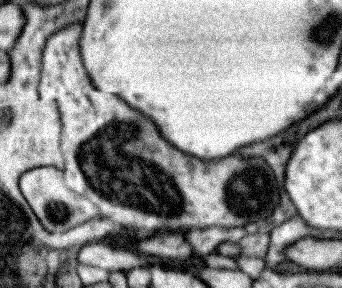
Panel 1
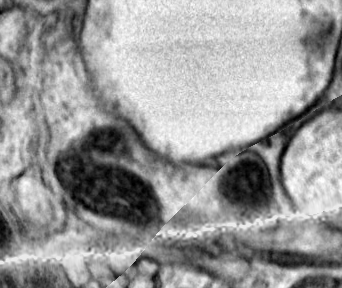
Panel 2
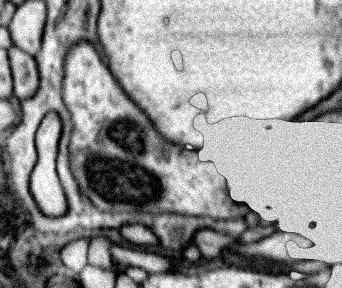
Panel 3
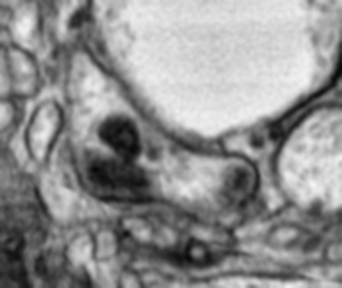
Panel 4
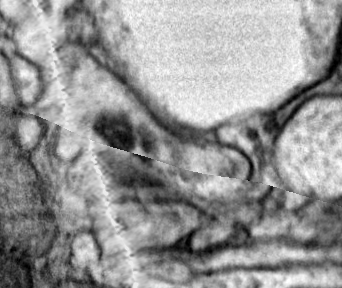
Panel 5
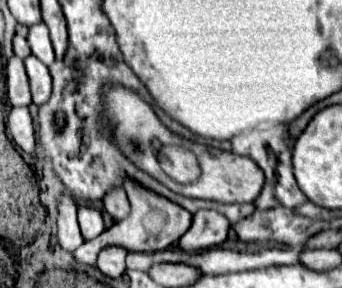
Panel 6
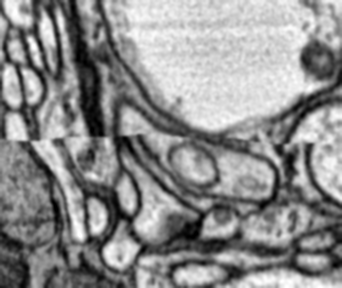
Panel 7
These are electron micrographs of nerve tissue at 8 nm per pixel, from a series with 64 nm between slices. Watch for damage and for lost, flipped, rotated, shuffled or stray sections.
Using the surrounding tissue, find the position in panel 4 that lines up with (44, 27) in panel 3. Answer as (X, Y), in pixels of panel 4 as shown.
(36, 24)

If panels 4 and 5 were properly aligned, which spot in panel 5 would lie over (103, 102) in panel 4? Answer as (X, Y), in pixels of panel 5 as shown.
(97, 94)

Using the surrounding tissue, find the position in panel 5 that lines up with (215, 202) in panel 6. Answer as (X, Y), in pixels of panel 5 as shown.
(224, 198)

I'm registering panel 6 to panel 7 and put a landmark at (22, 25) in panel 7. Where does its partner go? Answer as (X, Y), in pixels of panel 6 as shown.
(34, 26)

